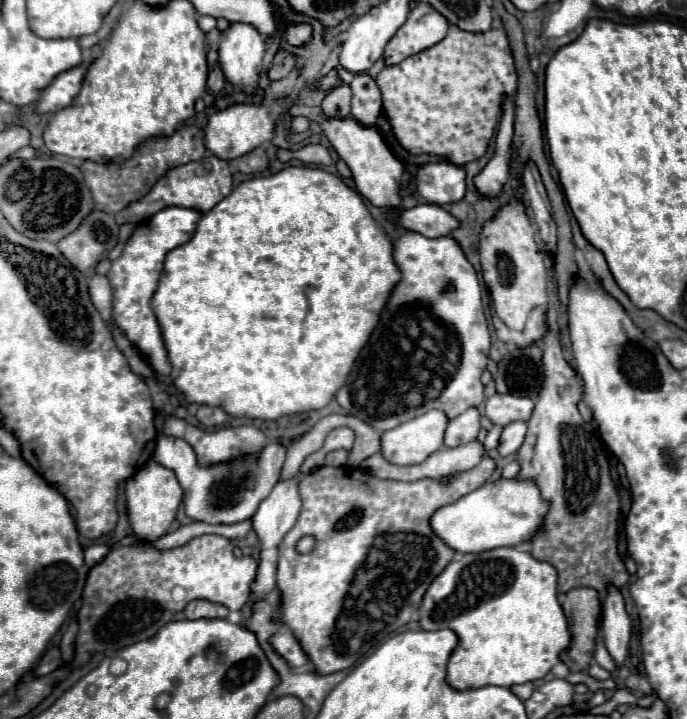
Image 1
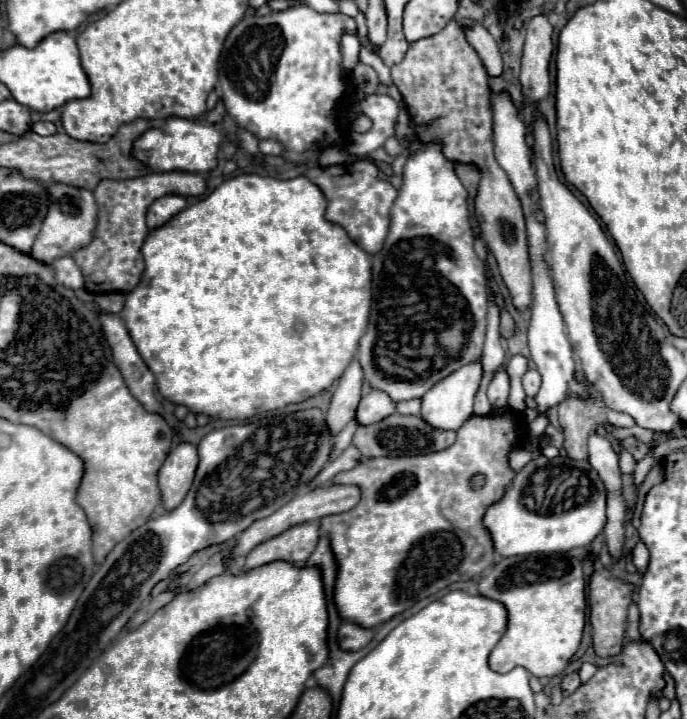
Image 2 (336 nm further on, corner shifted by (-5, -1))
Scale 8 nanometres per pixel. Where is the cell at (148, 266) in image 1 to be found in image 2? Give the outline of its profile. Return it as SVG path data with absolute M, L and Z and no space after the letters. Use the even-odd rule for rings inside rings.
M167 194L167 196L157 198L147 210L147 226L151 230L159 228L167 220L171 220L177 212L181 212L181 208L185 208L185 204L187 204L187 200L177 194Z

